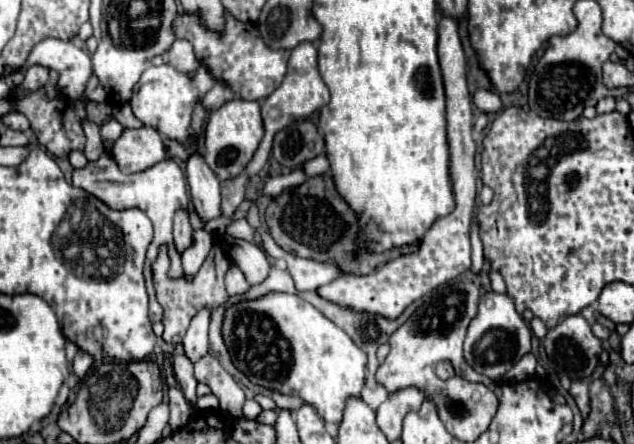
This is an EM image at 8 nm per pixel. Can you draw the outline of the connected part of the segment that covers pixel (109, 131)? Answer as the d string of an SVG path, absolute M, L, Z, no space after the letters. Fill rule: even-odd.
M111 118L109 122L105 122L105 124L101 126L101 140L105 140L105 142L115 142L121 132L123 132L123 126L121 126L117 120Z

